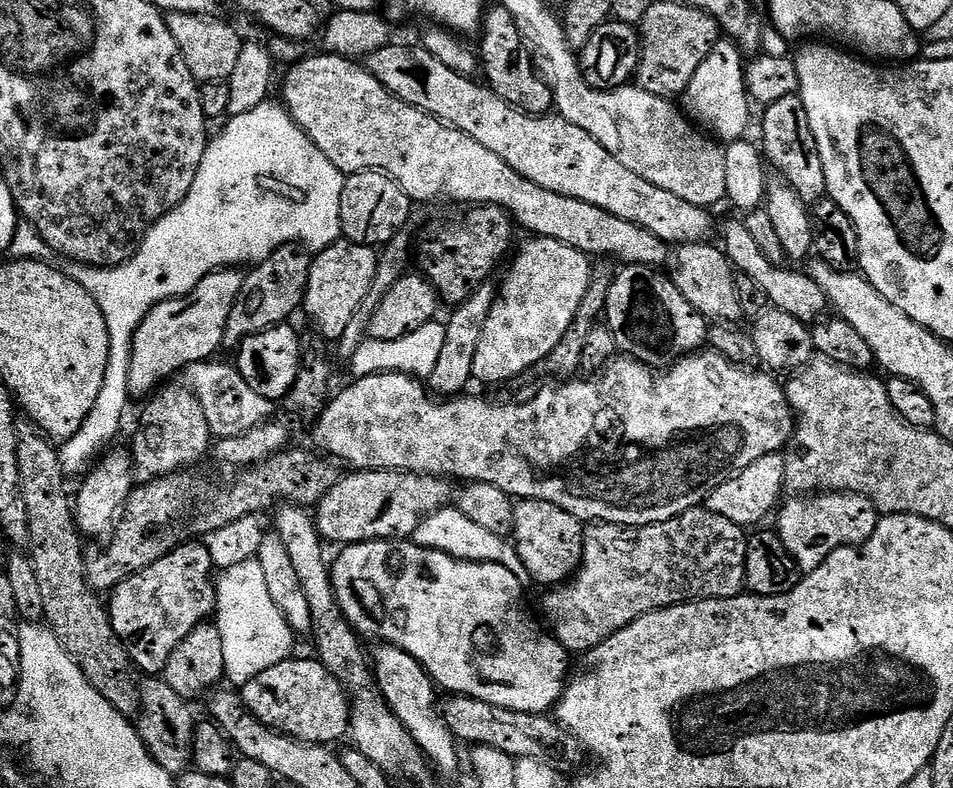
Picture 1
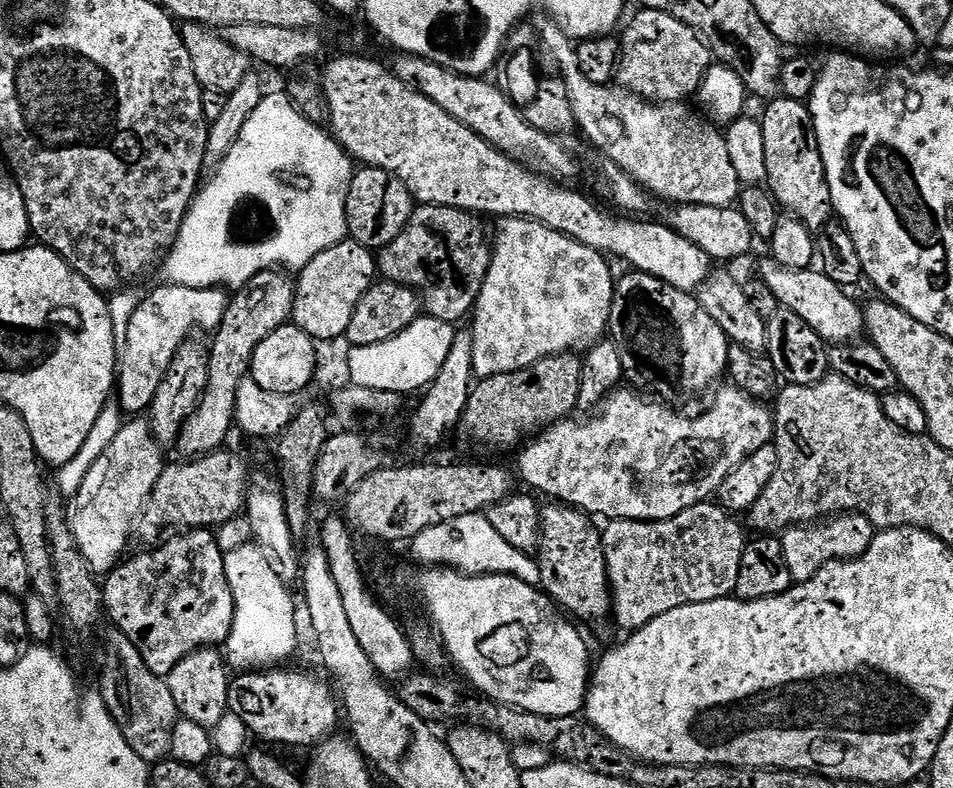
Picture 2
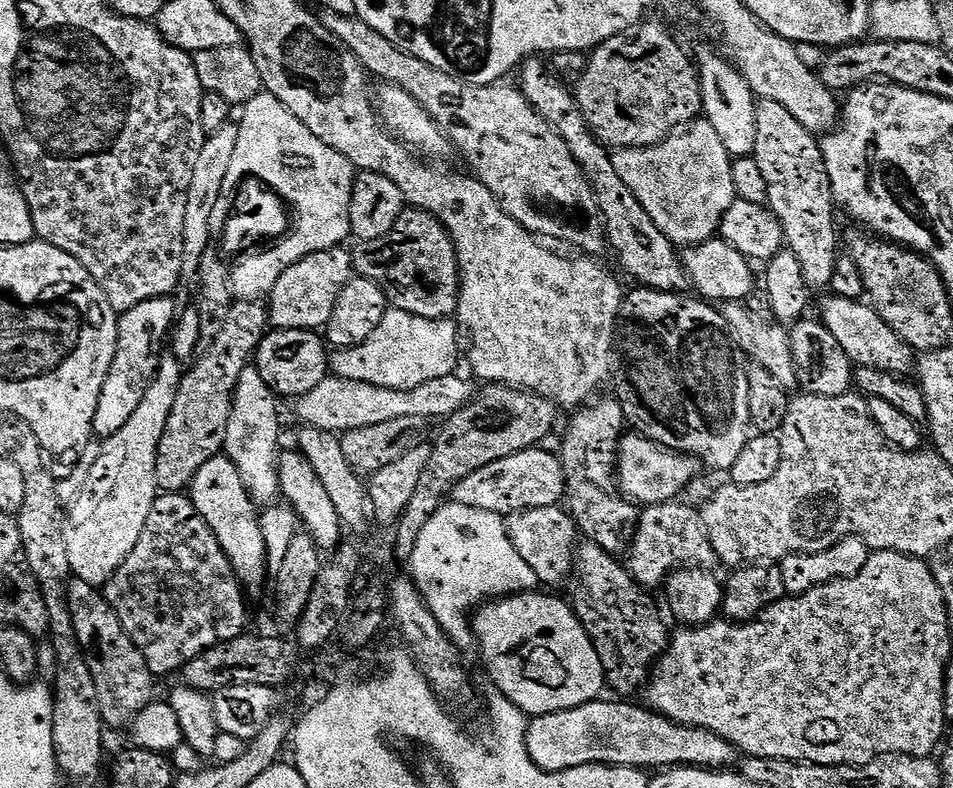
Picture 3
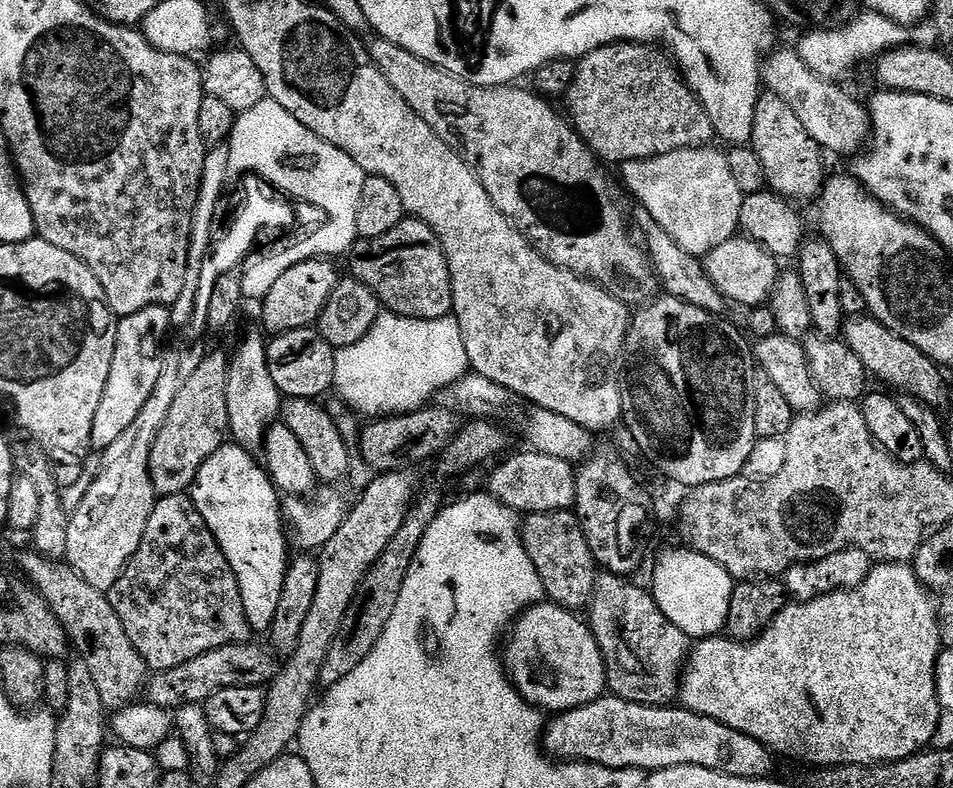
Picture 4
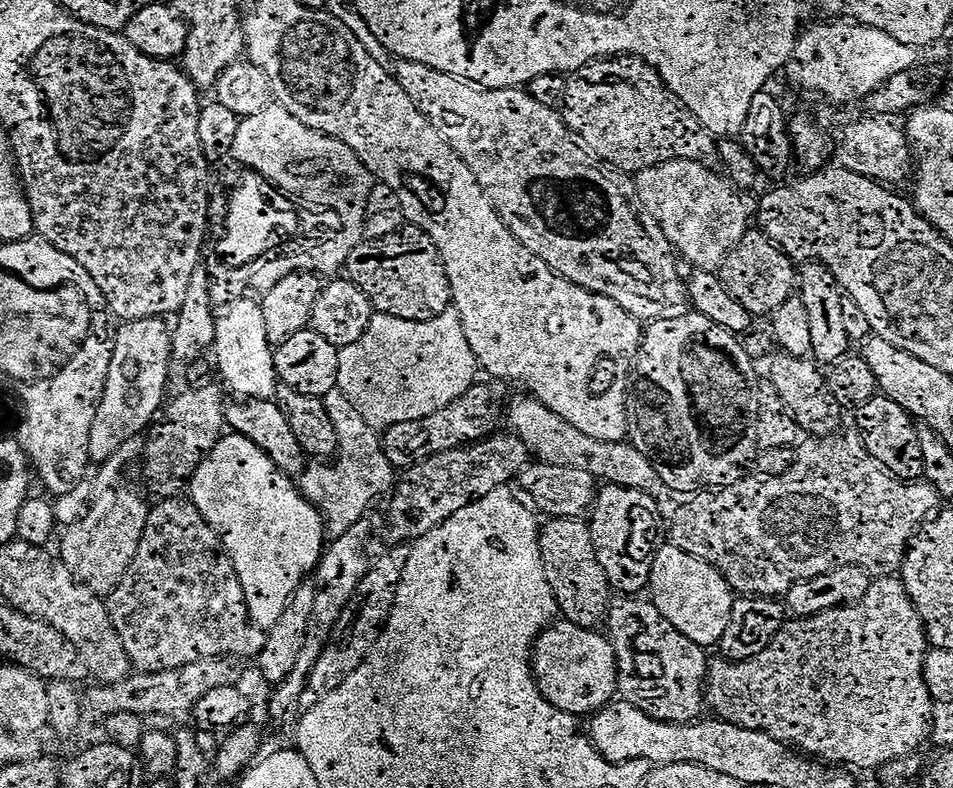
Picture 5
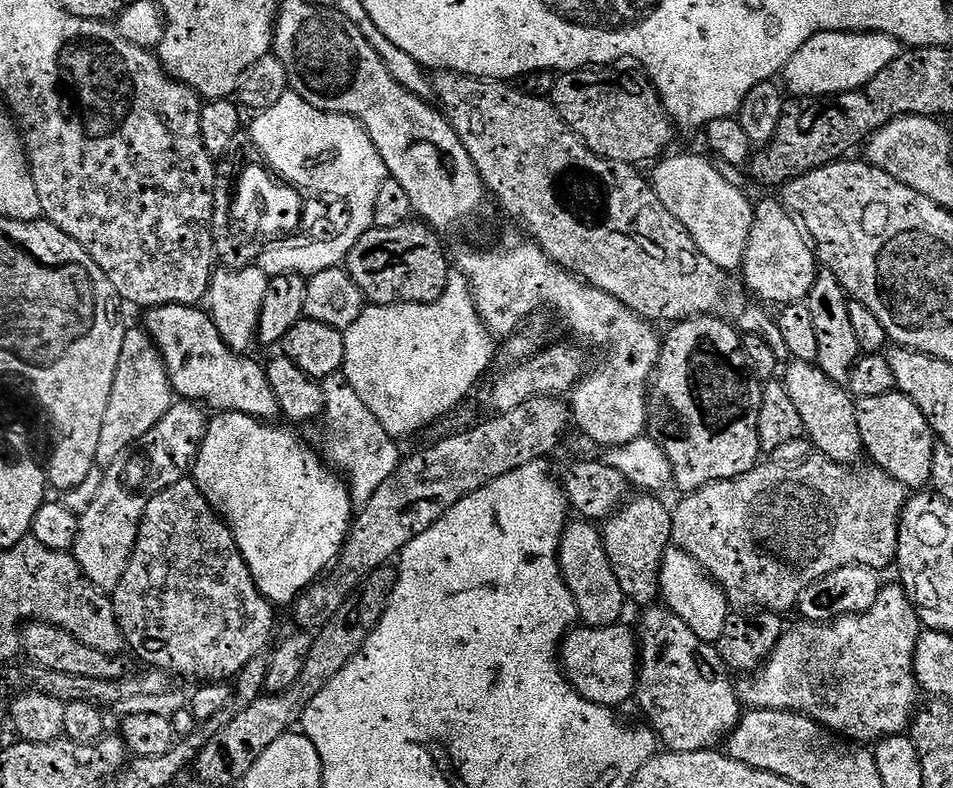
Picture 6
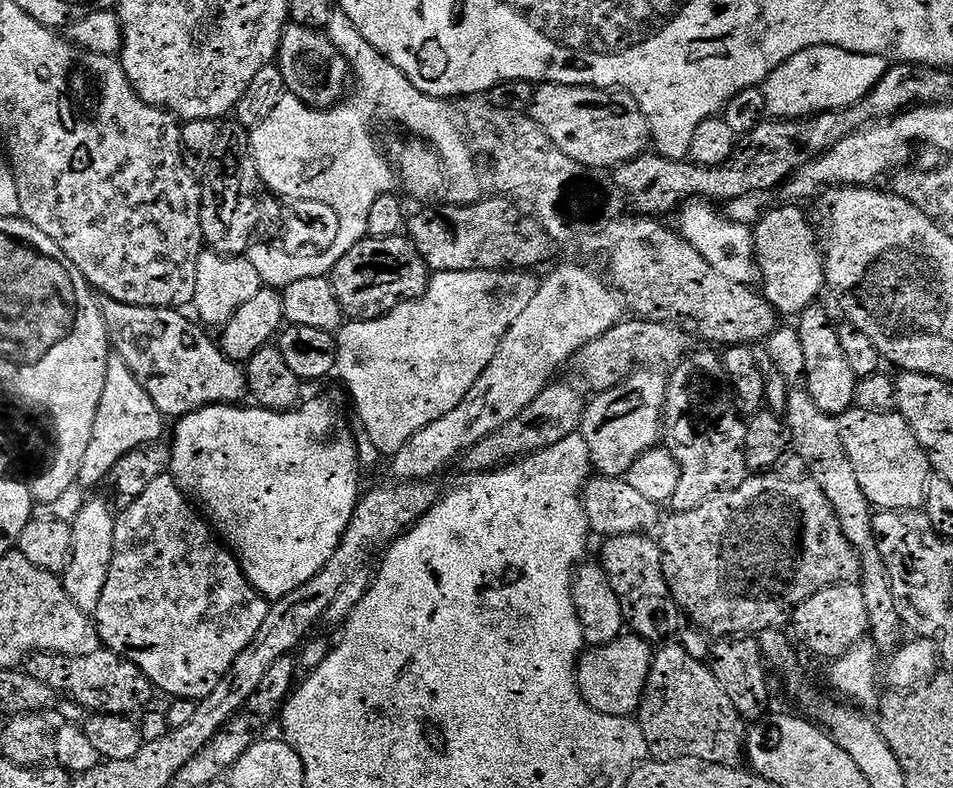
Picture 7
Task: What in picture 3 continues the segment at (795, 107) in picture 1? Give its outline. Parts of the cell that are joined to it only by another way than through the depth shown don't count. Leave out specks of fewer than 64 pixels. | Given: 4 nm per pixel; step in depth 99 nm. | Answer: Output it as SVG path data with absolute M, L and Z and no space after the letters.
M760 100L756 106L756 113L760 127L760 142L756 146L754 159L758 162L758 166L762 166L762 175L766 177L767 207L771 208L772 213L777 216L784 228L787 247L802 262L802 274L806 278L809 288L812 290L827 289L834 278L838 253L841 249L839 250L840 236L836 233L838 201L836 195L832 193L830 174L826 170L826 162L820 149L821 141L813 133L808 132L806 126L802 126L802 122L798 118L794 118L794 114L790 114L790 110L786 110L786 106L778 106L778 102Z

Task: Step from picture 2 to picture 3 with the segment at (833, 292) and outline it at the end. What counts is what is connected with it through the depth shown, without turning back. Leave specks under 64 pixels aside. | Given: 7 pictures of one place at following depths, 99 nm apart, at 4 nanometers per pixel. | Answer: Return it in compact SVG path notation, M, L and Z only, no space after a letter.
M835 294L829 295L829 297L824 304L822 323L830 330L830 334L834 334L834 338L838 338L838 346L842 346L842 350L846 350L853 365L862 368L877 368L897 374L908 374L911 368L913 371L913 348L877 314L871 303L865 302L863 299L847 300L846 297Z

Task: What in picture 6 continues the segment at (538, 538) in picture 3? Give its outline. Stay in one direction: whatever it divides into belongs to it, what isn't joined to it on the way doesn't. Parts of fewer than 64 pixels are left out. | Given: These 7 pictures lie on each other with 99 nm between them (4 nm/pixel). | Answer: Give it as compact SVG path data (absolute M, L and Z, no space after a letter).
M573 519L565 527L560 539L558 561L560 577L572 596L579 623L585 628L617 627L621 623L620 615L624 612L626 601L614 578L614 570L606 558L601 529L595 523Z

